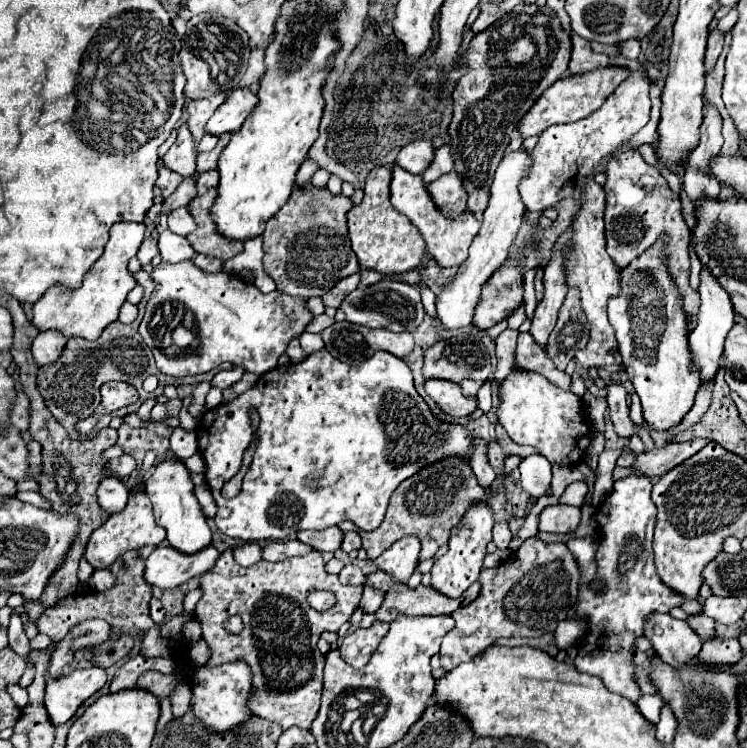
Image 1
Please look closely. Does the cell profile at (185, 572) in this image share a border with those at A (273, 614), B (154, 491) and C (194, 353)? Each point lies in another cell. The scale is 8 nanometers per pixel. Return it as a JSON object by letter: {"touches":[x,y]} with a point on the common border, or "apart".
{"A":{"touches":[211,567]},"B":{"touches":[188,553]},"C":"apart"}

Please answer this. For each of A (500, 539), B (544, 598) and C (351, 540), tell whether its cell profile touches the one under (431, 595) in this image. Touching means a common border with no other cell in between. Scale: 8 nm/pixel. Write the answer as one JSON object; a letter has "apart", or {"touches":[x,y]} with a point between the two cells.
{"A":"apart","B":{"touches":[471,601]},"C":"apart"}

